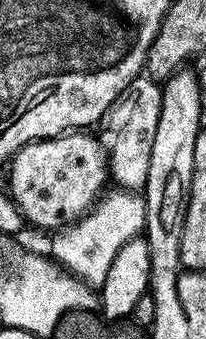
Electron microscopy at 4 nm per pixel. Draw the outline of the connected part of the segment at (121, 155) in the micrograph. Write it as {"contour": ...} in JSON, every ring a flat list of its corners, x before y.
{"contour":[[140,75,131,81,109,107,102,120,99,138,106,149,109,174,112,182,122,190,142,190,150,169,152,142,155,141,156,126,162,108,162,86,147,75]]}

